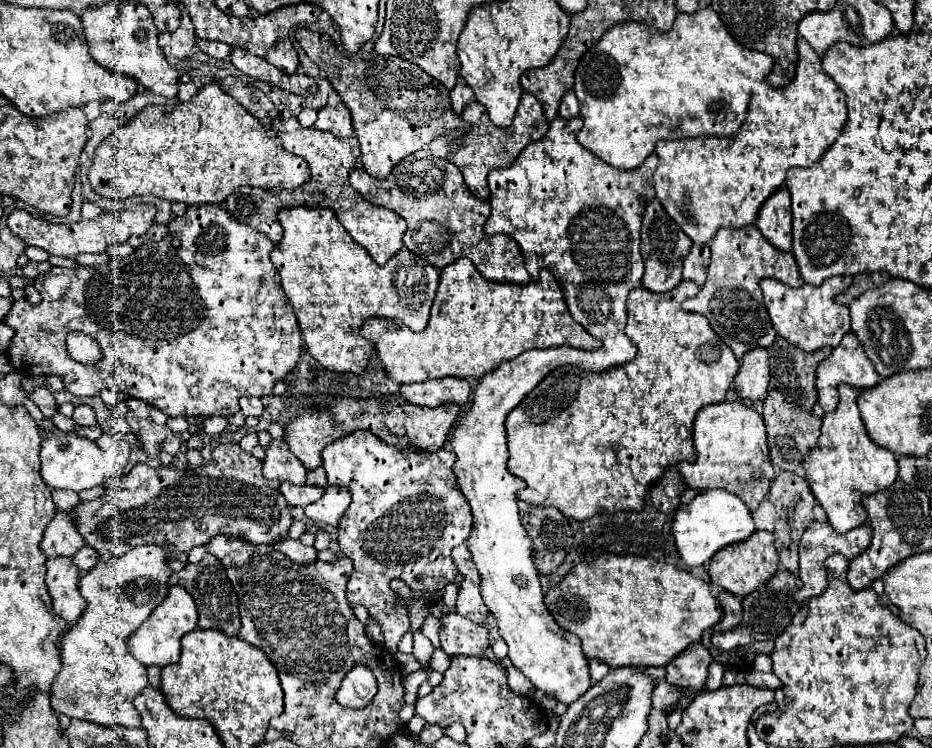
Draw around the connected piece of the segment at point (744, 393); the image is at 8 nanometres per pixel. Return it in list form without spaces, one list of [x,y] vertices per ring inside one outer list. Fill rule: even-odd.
[[[765,348],[749,350],[743,360],[741,368],[735,376],[733,388],[739,398],[749,400],[763,400],[767,396],[769,386],[769,356]]]

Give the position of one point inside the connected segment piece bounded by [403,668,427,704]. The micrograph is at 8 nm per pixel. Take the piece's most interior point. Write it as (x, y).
(412, 681)

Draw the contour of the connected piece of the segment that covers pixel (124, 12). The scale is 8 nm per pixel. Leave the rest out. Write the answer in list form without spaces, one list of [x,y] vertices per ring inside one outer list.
[[[107,2],[101,6],[91,6],[81,16],[85,36],[91,46],[91,56],[103,64],[105,68],[131,76],[139,80],[149,92],[175,98],[177,96],[177,84],[179,84],[179,72],[171,68],[157,44],[159,30],[153,22],[153,16],[149,8],[137,2]]]

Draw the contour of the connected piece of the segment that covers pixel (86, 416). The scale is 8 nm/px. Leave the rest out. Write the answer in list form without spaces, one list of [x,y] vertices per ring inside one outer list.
[[[81,404],[81,406],[75,408],[73,420],[75,420],[75,424],[79,424],[79,426],[95,426],[95,424],[97,424],[93,408],[91,408],[91,406],[85,406],[85,404]]]

